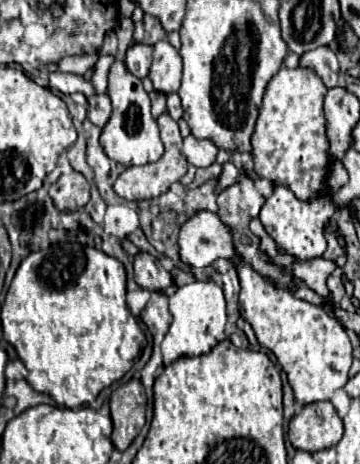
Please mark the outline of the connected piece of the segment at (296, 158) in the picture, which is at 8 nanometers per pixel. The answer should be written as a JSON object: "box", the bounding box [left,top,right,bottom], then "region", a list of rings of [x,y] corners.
{"box":[251,68,331,202],"region":[[[281,68],[267,84],[263,106],[251,136],[253,170],[259,178],[267,178],[273,186],[287,186],[301,202],[327,194],[327,166],[331,162],[329,142],[325,134],[323,98],[327,88],[323,80],[309,68]]]}

